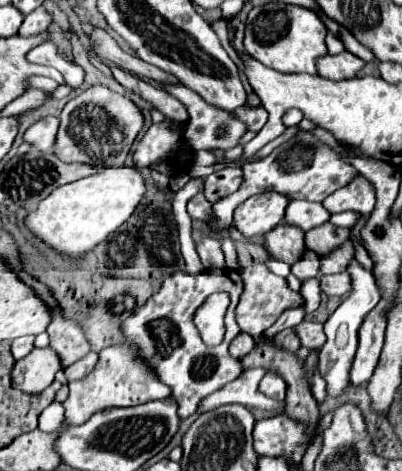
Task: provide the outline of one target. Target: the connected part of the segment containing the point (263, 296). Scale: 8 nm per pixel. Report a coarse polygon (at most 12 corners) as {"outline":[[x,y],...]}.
{"outline":[[236,243],[244,291],[240,329],[266,331],[298,293],[264,265],[252,243]]}

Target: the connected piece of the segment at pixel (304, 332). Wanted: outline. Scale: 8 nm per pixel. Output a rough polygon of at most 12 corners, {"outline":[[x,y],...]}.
{"outline":[[302,321],[296,331],[304,347],[322,347],[324,325]]}

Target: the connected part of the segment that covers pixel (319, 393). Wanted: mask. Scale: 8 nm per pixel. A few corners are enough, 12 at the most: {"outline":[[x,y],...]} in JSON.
{"outline":[[318,367],[312,373],[312,395],[318,403],[326,397],[326,381]]}

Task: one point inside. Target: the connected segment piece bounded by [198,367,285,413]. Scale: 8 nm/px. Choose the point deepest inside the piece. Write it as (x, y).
(244, 390)

